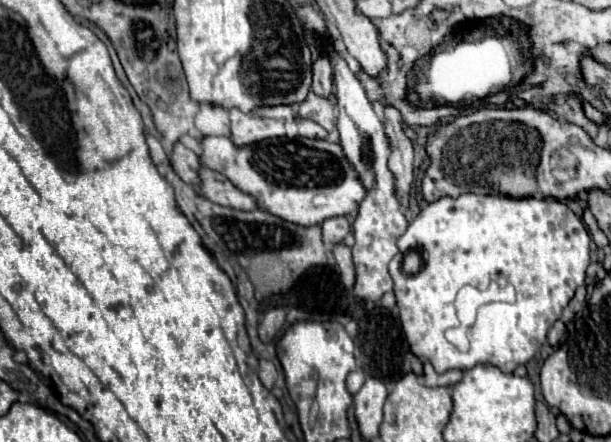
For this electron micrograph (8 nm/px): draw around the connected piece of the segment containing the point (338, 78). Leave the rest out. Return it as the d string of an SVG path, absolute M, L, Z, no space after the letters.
M330 50L330 60L334 68L334 90L336 90L336 106L338 106L338 132L340 146L358 174L358 180L364 184L366 196L358 208L356 220L352 224L356 244L352 246L354 266L356 266L356 284L354 292L362 300L380 300L382 294L392 290L392 276L388 274L388 262L398 252L396 240L406 232L408 218L402 210L400 196L396 192L396 176L388 168L388 158L392 146L384 132L384 124L376 116L370 100L356 74L348 68L348 64L338 56L338 52Z

